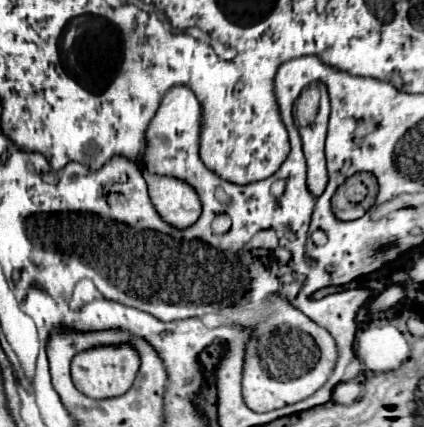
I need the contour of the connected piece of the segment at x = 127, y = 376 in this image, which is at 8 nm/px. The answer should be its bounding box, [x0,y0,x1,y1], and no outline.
[72,346,138,398]

